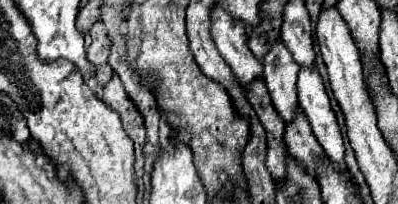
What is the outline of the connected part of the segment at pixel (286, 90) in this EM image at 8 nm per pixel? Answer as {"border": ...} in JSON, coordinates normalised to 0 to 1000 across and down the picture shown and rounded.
{"border":[[[696,196],[696,235],[676,255],[661,294],[666,324],[666,422],[681,461],[686,520],[711,578],[716,608],[736,598],[746,539],[751,539],[751,490],[746,490],[746,363],[751,333],[736,314],[736,284],[726,284],[726,245],[706,196]]]}

